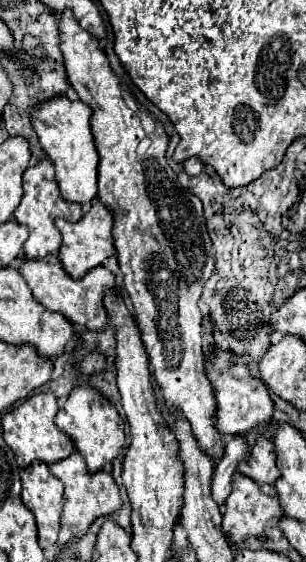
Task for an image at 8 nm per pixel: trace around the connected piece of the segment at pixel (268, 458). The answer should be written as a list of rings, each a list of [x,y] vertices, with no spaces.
[[[257,438],[255,444],[249,446],[247,460],[239,462],[237,470],[259,484],[273,484],[279,478],[273,444],[267,438]]]

